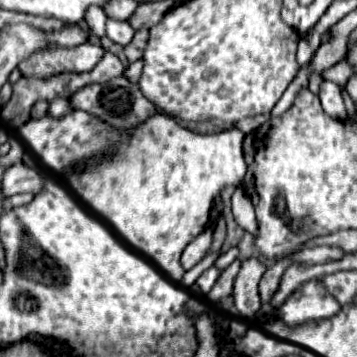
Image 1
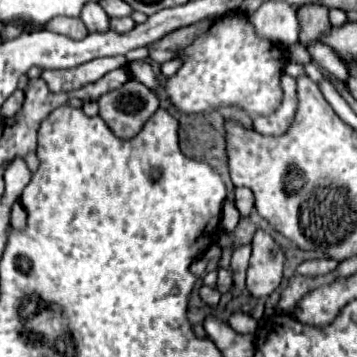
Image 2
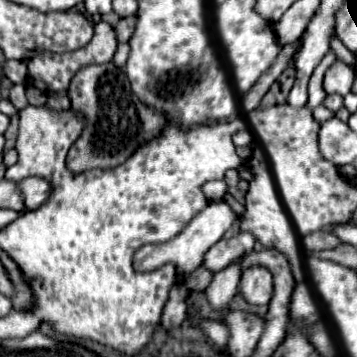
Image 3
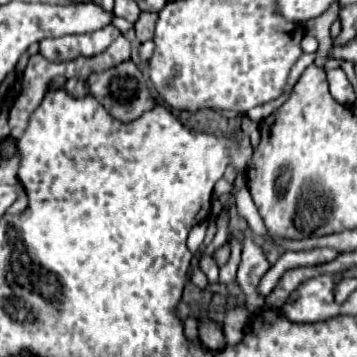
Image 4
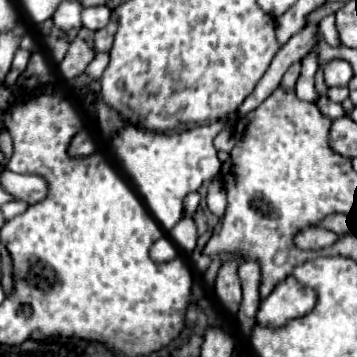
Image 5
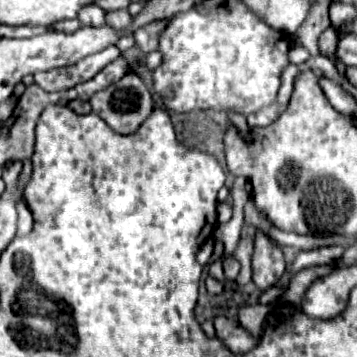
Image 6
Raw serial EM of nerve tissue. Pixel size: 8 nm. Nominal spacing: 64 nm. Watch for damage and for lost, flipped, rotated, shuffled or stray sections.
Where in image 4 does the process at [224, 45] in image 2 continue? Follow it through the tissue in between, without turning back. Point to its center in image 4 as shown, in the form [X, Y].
[221, 50]

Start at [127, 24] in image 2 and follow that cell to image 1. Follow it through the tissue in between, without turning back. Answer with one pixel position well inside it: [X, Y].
[121, 33]

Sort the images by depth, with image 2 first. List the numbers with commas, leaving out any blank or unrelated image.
2, 6, 4, 1, 5, 3

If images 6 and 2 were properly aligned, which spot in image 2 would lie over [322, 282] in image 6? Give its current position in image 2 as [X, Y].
[317, 296]

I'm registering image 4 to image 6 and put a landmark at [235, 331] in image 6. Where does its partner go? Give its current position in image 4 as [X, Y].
[216, 324]

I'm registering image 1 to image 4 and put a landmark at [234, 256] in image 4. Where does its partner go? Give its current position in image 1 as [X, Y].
[233, 263]

